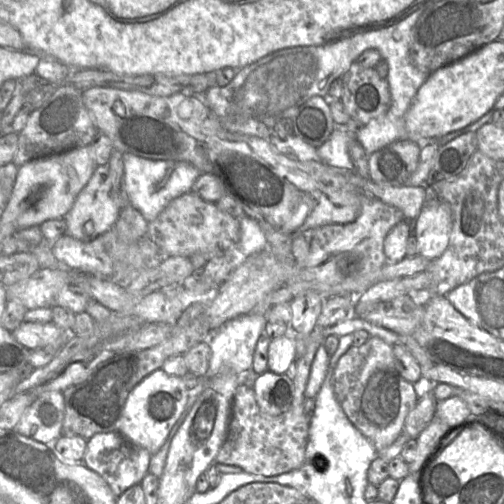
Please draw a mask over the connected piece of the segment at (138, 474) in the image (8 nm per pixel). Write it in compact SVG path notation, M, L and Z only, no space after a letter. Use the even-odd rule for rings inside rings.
M119 432L98 433L87 440L83 463L98 473L110 486L116 497L120 497L128 488L141 484L149 472L151 454L144 448L130 443Z

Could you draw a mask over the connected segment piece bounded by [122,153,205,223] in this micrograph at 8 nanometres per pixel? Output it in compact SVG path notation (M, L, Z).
M123 153L122 159L123 179L130 204L148 223L155 220L172 200L190 192L197 178L205 174L193 165L182 161L152 160L131 153Z

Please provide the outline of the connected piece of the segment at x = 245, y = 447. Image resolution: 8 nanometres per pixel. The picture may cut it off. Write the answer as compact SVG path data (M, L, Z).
M240 385L233 398L227 437L218 452L215 462L238 466L243 472L263 476L276 476L296 470L305 462L309 428L310 420L307 419L304 413L303 405L291 407L290 410L279 416L270 416L261 412L253 388Z

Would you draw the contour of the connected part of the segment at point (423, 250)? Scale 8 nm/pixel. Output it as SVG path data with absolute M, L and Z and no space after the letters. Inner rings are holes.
M430 200L413 221L413 235L418 242L419 255L435 260L449 244L452 230L452 212L448 204Z

